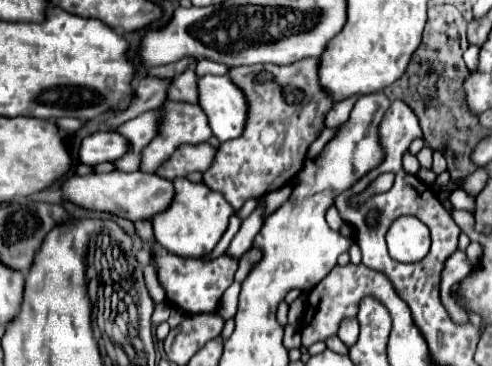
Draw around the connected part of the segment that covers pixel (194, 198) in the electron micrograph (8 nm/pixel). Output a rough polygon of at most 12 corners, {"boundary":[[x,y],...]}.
{"boundary":[[172,179],[174,203],[154,237],[174,255],[204,257],[234,209],[204,183]]}

